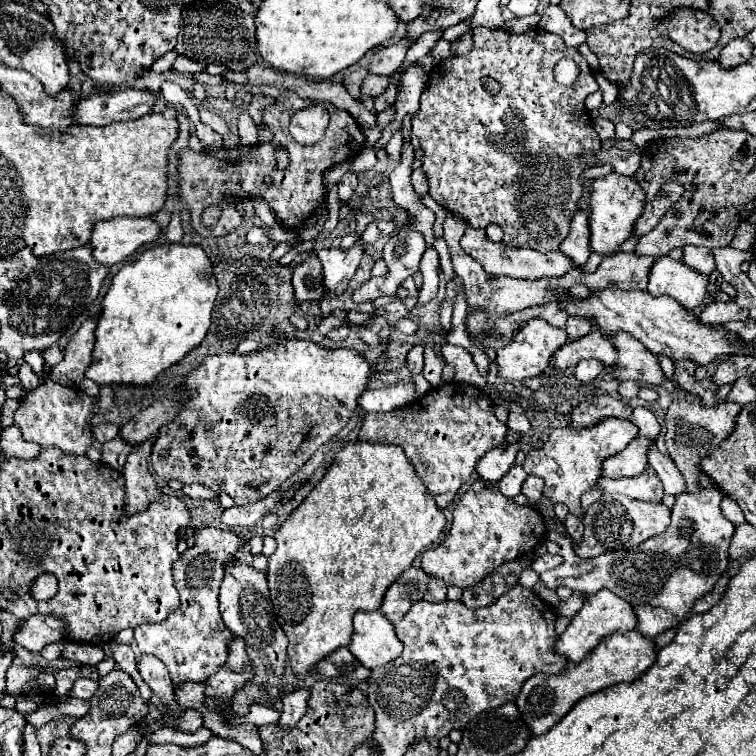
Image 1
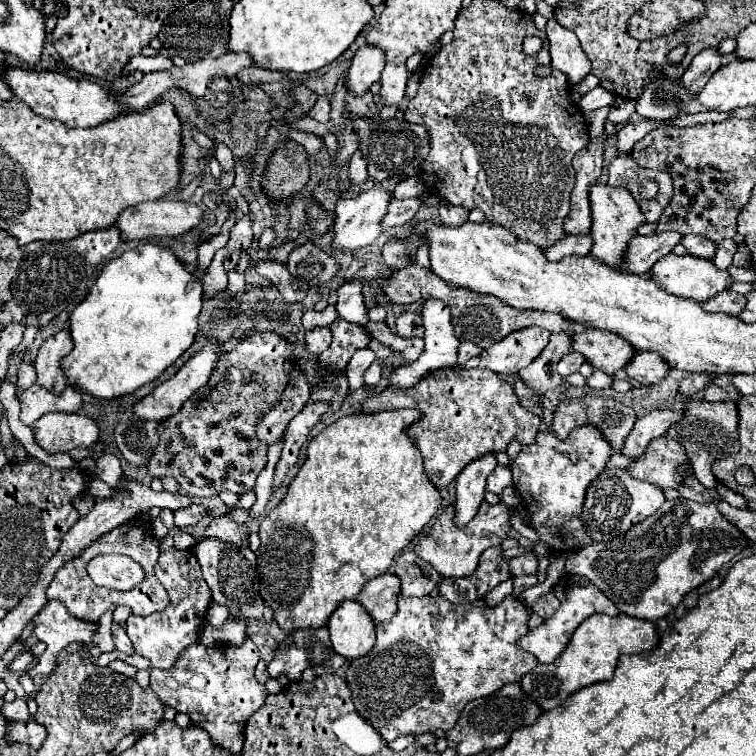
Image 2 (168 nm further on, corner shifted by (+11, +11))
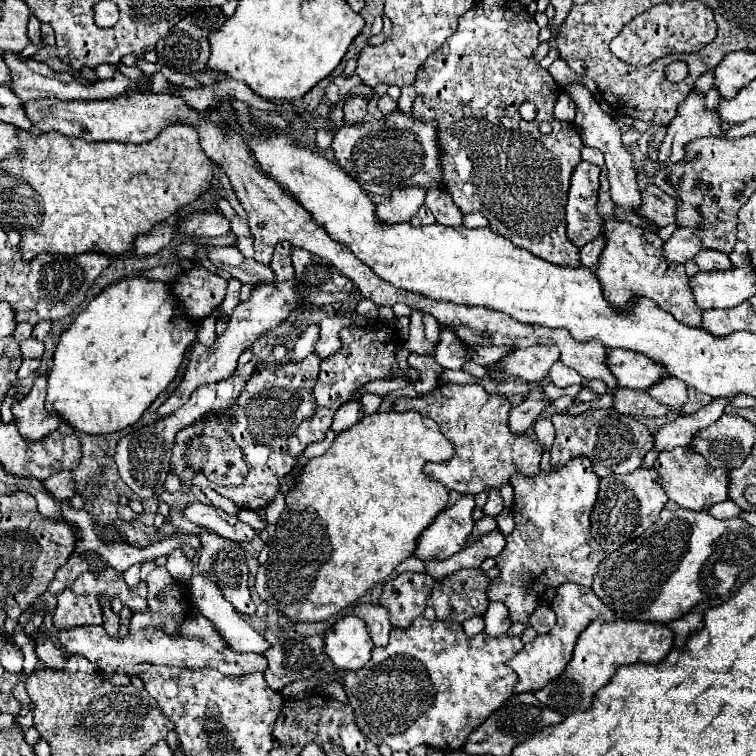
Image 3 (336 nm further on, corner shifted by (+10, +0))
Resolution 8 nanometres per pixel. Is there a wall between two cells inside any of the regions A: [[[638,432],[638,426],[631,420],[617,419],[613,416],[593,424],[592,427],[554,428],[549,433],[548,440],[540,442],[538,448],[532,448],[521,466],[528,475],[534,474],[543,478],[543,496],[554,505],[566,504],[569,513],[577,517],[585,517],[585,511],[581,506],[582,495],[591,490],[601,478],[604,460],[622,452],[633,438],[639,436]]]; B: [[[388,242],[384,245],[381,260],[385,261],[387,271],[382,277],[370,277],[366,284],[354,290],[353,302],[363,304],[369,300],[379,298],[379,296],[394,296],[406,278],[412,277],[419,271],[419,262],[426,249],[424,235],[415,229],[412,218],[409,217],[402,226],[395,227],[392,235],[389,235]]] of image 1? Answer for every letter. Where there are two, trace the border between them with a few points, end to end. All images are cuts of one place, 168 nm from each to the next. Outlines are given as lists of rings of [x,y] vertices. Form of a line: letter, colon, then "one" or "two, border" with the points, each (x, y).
A: one
B: one

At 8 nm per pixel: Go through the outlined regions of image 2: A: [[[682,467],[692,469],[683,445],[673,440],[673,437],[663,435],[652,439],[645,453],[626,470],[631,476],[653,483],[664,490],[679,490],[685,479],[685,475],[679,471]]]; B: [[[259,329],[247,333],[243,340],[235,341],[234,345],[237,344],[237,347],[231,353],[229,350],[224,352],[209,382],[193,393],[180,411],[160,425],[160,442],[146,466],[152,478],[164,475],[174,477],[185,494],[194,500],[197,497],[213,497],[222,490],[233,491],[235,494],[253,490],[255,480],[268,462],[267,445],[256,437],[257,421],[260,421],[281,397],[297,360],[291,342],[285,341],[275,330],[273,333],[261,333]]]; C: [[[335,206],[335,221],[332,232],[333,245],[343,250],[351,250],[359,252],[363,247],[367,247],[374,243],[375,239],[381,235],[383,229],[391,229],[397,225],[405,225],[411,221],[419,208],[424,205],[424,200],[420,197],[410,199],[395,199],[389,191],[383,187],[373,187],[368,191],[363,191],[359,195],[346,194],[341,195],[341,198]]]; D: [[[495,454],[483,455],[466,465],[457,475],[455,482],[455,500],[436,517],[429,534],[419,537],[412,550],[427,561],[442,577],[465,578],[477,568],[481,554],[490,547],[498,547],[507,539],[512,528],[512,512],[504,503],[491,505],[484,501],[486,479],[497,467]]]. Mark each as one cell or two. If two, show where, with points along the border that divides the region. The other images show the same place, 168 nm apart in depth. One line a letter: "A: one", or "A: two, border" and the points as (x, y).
A: one
B: one
C: two, border (394, 199), (389, 202), (387, 211), (381, 221), (383, 228)
D: two, border (483, 499), (469, 522), (462, 527), (457, 526), (452, 521), (453, 503)

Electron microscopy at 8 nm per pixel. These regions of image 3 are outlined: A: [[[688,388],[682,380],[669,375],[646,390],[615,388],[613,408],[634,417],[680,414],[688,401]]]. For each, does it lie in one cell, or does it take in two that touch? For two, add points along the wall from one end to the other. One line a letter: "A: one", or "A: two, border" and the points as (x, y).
A: two, border (646, 390), (651, 397), (667, 405), (673, 412)

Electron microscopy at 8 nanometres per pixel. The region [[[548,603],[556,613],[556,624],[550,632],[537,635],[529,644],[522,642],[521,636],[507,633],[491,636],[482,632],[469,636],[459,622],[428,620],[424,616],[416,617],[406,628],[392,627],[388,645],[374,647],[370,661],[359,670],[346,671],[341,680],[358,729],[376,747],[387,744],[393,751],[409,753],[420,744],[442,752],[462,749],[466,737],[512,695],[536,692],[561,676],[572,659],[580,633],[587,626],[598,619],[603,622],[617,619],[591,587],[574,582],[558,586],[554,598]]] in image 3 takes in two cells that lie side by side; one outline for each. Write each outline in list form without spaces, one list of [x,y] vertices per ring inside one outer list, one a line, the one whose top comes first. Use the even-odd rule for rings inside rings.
[[[566,582],[558,586],[554,598],[548,603],[556,613],[554,628],[546,634],[537,635],[532,642],[525,644],[522,650],[517,652],[507,663],[507,666],[518,674],[515,694],[536,692],[539,688],[544,688],[554,678],[561,676],[566,665],[572,659],[580,633],[598,619],[603,622],[614,622],[617,619],[614,612],[594,594],[591,587],[580,586],[574,582]]]
[[[418,616],[412,621],[410,626],[406,628],[392,627],[390,632],[388,645],[374,647],[371,652],[370,661],[359,670],[346,671],[342,683],[347,696],[349,706],[354,711],[355,722],[358,729],[366,736],[368,741],[371,741],[376,747],[381,744],[387,744],[393,751],[404,751],[409,753],[410,750],[420,746],[420,744],[432,746],[436,750],[442,752],[454,751],[462,749],[462,745],[466,741],[466,737],[475,730],[478,725],[482,724],[486,717],[492,712],[502,707],[506,700],[515,695],[515,689],[518,684],[518,674],[512,670],[507,663],[513,658],[517,652],[522,650],[525,643],[522,642],[521,636],[509,636],[507,633],[499,636],[486,635],[482,632],[473,636],[466,634],[463,624],[459,622],[448,622],[443,620],[428,620],[424,616]]]

